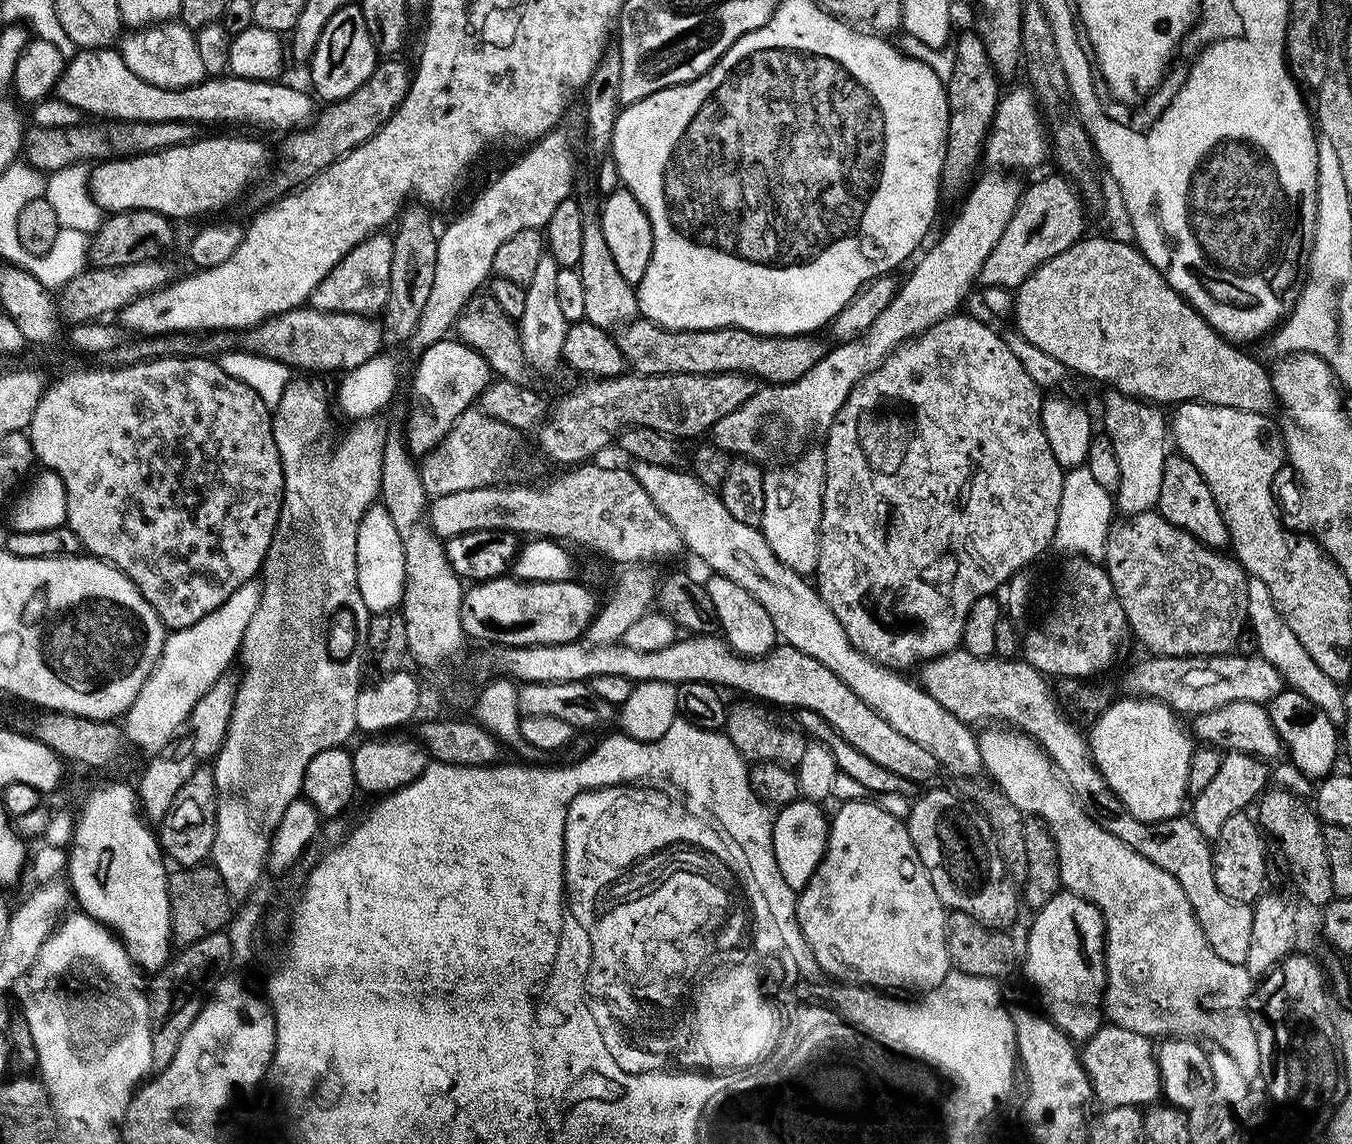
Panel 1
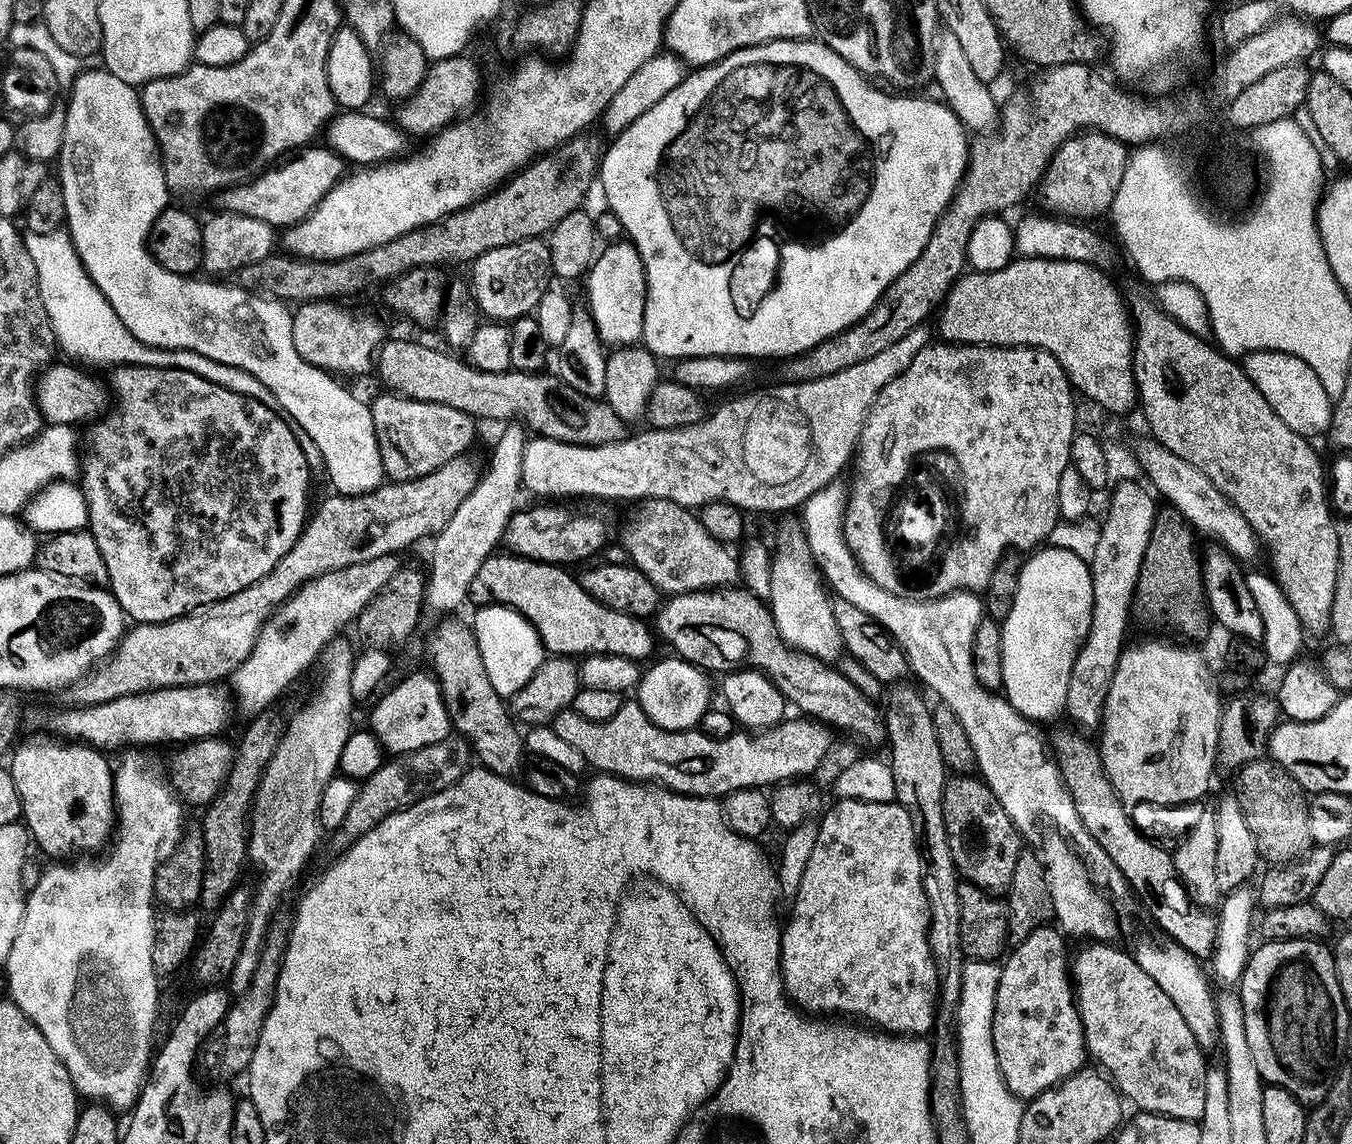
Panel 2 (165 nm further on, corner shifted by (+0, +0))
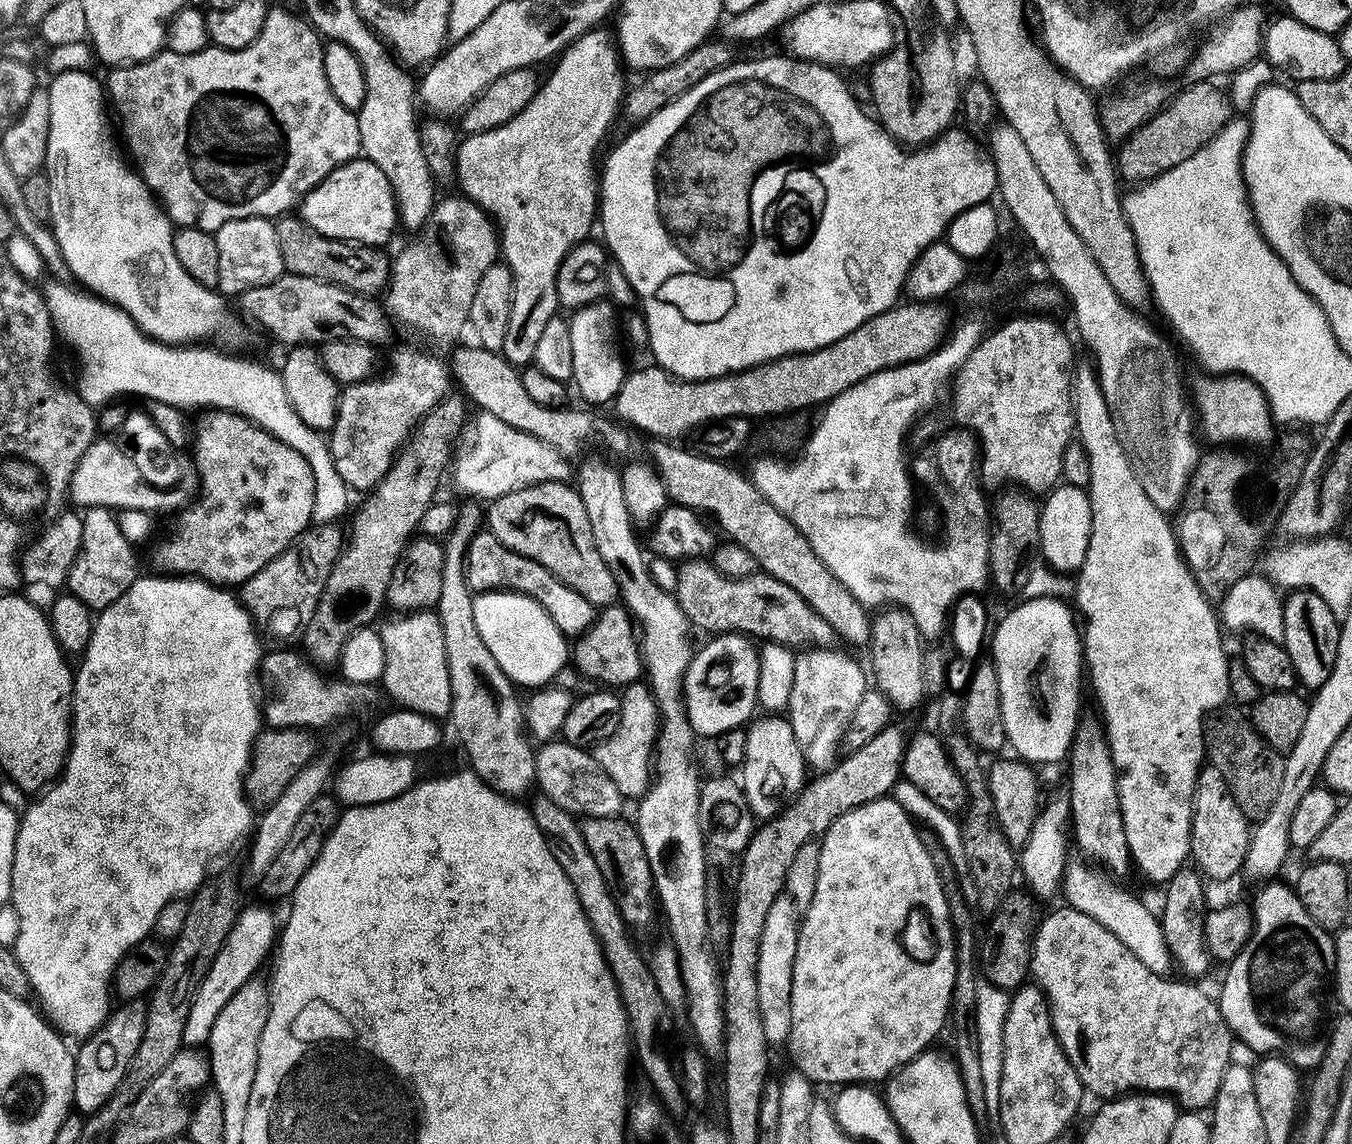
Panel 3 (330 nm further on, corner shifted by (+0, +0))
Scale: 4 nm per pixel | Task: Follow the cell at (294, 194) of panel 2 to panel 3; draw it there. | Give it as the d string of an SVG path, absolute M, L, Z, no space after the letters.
M366 158L347 160L321 184L303 193L298 216L326 238L369 246L384 246L380 244L386 243L392 231L398 228L398 205L390 182L386 174L382 174L382 170L378 170L378 166Z

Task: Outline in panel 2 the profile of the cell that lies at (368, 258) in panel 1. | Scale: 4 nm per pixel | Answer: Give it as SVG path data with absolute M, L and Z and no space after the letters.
M314 300L311 304L301 304L292 313L292 337L294 338L294 350L307 364L313 364L316 368L322 368L329 374L336 372L360 372L375 357L377 348L384 343L386 333L384 328L376 320L359 320L352 312L339 308L339 303L326 300Z

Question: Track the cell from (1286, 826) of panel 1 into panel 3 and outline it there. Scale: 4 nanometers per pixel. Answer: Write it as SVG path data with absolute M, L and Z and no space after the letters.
M1236 708L1223 712L1213 715L1204 725L1206 756L1211 767L1222 770L1222 778L1226 778L1226 786L1230 786L1234 802L1238 802L1242 814L1249 821L1259 822L1270 810L1274 798L1278 798L1284 756L1256 733L1255 726L1245 713L1243 716Z

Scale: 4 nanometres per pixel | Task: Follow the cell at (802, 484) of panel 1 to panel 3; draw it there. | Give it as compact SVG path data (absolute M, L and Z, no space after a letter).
M828 648L810 649L795 655L794 683L788 699L786 718L794 730L805 765L819 774L829 772L836 764L836 744L838 748L868 691L868 674L865 667L863 670L844 652Z

